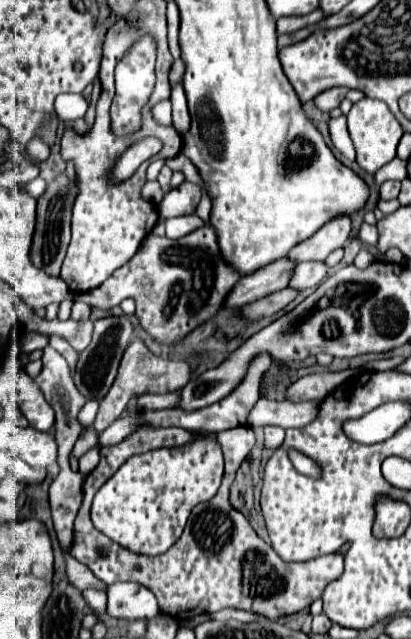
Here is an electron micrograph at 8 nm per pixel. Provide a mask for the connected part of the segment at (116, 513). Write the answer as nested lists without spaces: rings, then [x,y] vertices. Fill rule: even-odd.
[[[201,433],[205,439],[199,439],[195,443],[187,443],[181,447],[171,447],[171,449],[153,449],[141,455],[133,455],[127,459],[117,473],[97,491],[91,507],[91,521],[93,525],[105,533],[109,539],[119,543],[124,548],[128,548],[134,553],[143,555],[159,555],[165,553],[183,533],[183,527],[190,516],[191,509],[201,503],[211,499],[221,485],[223,477],[223,455],[221,447],[215,443],[213,435]],[[139,485],[147,485],[147,495],[139,495]]]

